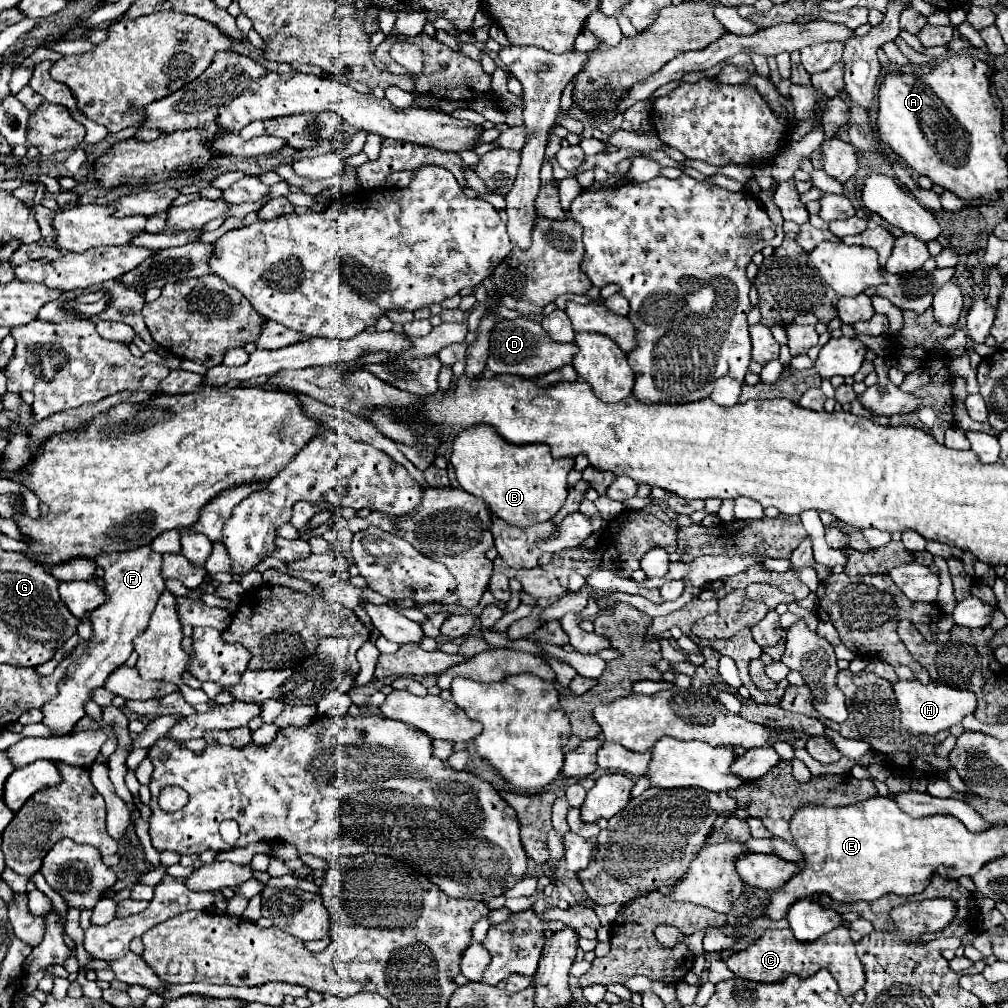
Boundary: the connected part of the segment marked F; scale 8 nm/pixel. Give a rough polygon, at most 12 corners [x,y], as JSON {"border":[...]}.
{"border":[[150,547],[100,553],[108,601],[40,709],[68,735],[84,703],[134,651],[158,597],[162,557]]}

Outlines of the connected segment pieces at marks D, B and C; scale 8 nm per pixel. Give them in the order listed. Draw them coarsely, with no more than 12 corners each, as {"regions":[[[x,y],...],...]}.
{"regions":[[[498,319],[486,367],[536,379],[576,355],[538,321]],[[490,425],[452,441],[460,487],[510,525],[552,519],[574,459],[508,445]],[[844,927],[816,941],[768,929],[726,965],[756,983],[824,967],[844,997],[864,969]]]}

